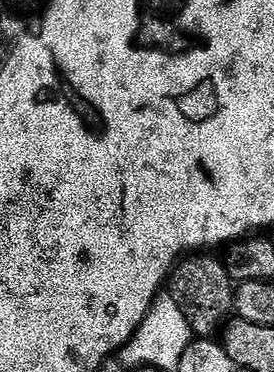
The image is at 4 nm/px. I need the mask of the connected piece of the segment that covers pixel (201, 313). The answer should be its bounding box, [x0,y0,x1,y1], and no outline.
[167,253,235,337]

